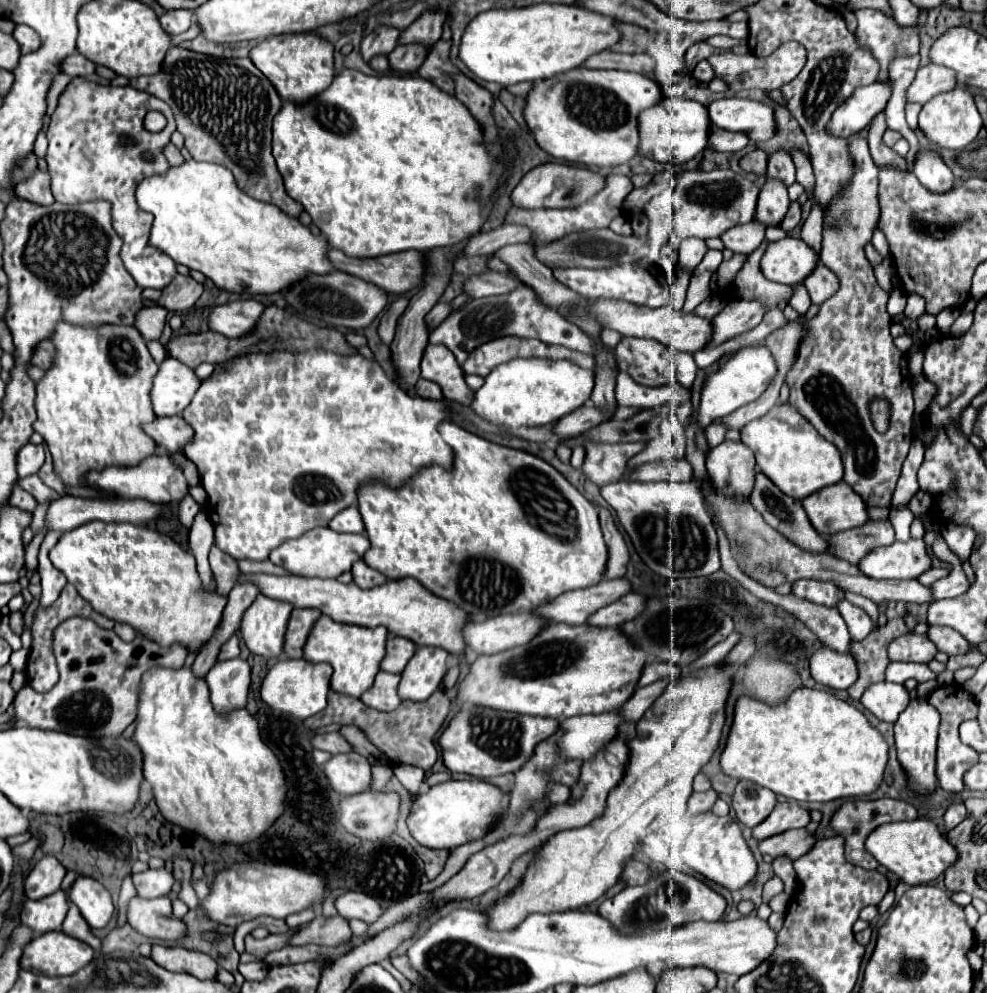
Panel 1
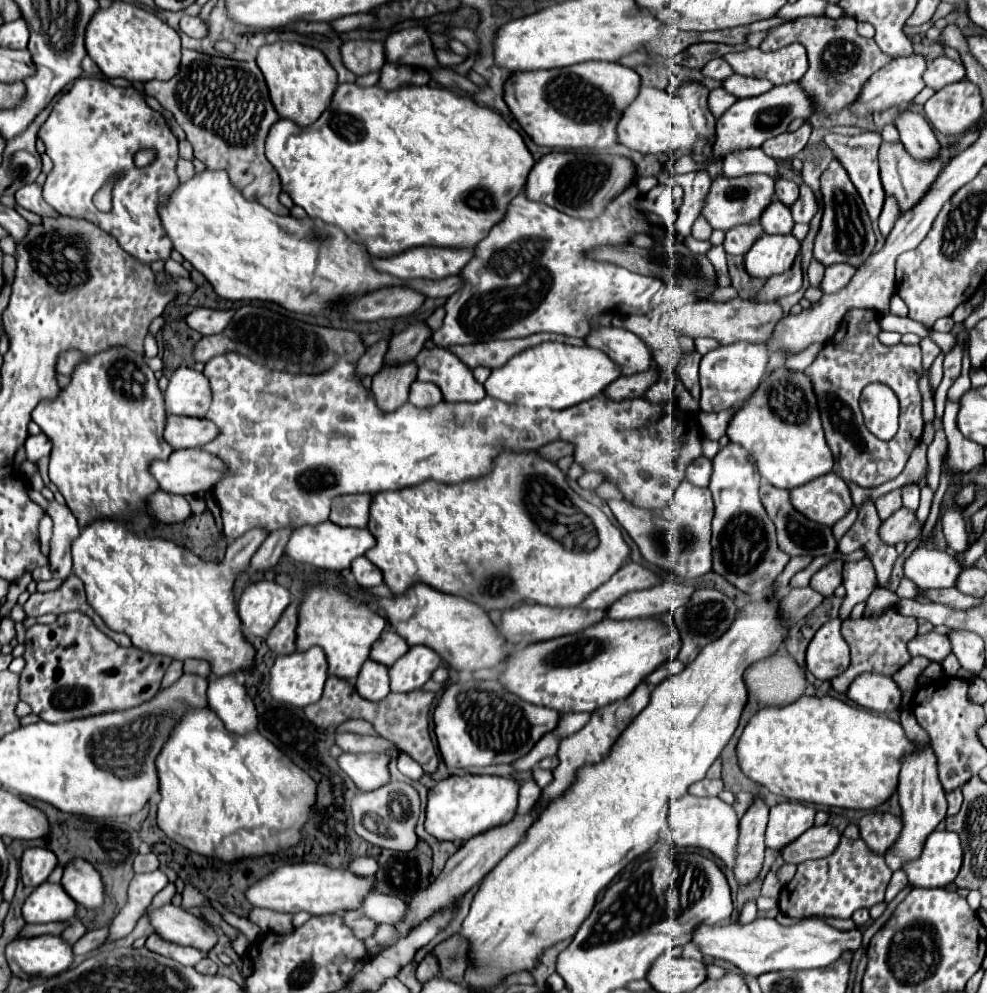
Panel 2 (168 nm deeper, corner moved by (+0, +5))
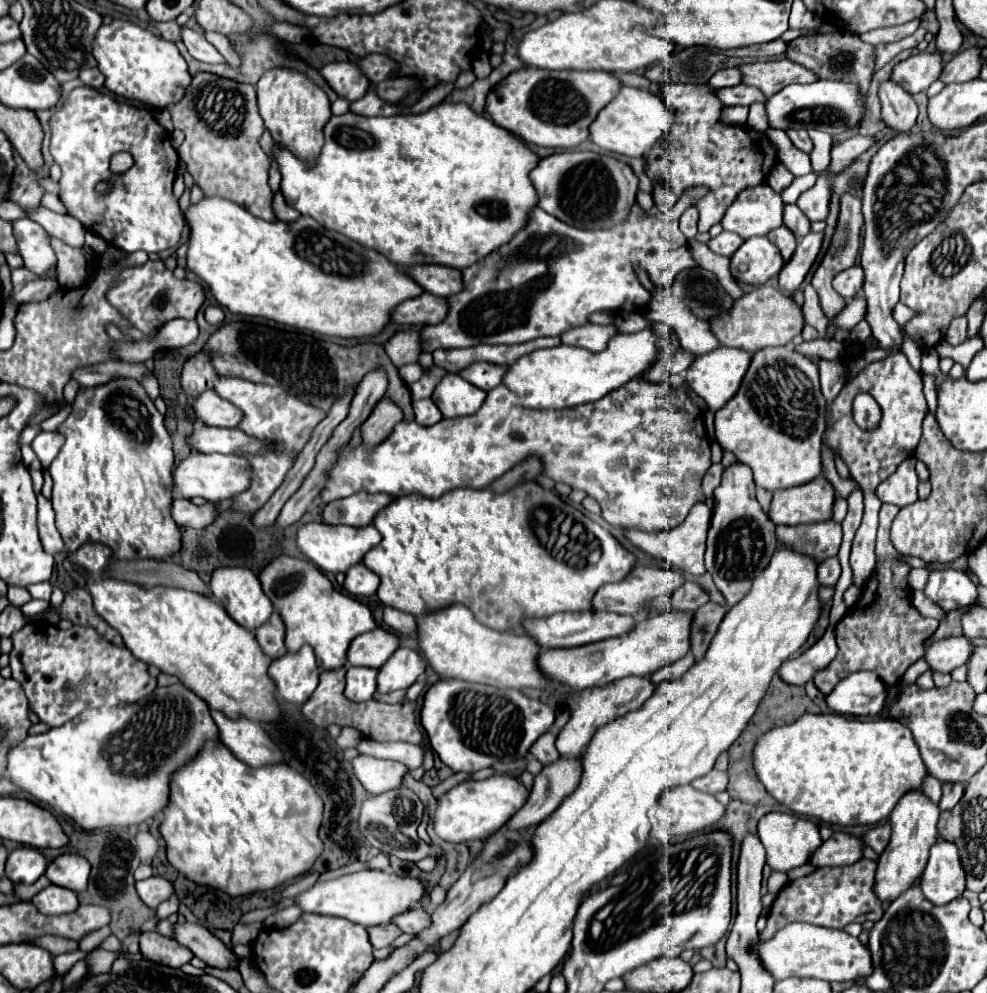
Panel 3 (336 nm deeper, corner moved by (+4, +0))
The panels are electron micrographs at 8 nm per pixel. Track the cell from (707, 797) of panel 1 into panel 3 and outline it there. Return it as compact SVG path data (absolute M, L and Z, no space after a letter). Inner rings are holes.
M711 770L705 776L697 778L691 782L693 788L707 792L707 794L717 794L723 792L727 788L727 772L719 772L719 770Z

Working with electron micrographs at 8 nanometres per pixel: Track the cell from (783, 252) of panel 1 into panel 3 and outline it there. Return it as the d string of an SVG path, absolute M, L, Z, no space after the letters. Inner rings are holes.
M765 236L745 240L731 256L731 274L737 282L761 286L769 278L777 276L783 266L781 254L775 244Z

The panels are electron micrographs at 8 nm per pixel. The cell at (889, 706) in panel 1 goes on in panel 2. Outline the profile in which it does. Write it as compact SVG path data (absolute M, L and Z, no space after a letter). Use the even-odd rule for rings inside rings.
M863 673L851 683L847 697L865 709L889 713L901 709L903 691L893 681L893 677L879 673Z

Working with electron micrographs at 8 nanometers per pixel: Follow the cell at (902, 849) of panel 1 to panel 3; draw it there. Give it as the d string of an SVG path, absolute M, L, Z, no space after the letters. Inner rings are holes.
M939 840L931 848L931 858L921 878L921 890L935 906L949 904L965 890L965 870L961 866L957 846Z

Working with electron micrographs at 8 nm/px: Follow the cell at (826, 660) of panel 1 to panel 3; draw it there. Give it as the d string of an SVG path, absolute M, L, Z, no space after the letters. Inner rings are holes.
M829 626L821 640L817 640L807 652L803 652L797 658L789 658L779 668L779 678L793 686L807 684L819 670L823 670L837 654L835 644L835 632Z

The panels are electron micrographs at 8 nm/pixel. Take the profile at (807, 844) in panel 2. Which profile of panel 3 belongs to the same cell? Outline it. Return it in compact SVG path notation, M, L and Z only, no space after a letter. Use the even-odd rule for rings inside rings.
M835 832L829 840L825 840L819 850L813 854L813 866L849 866L863 858L865 842L857 836Z

